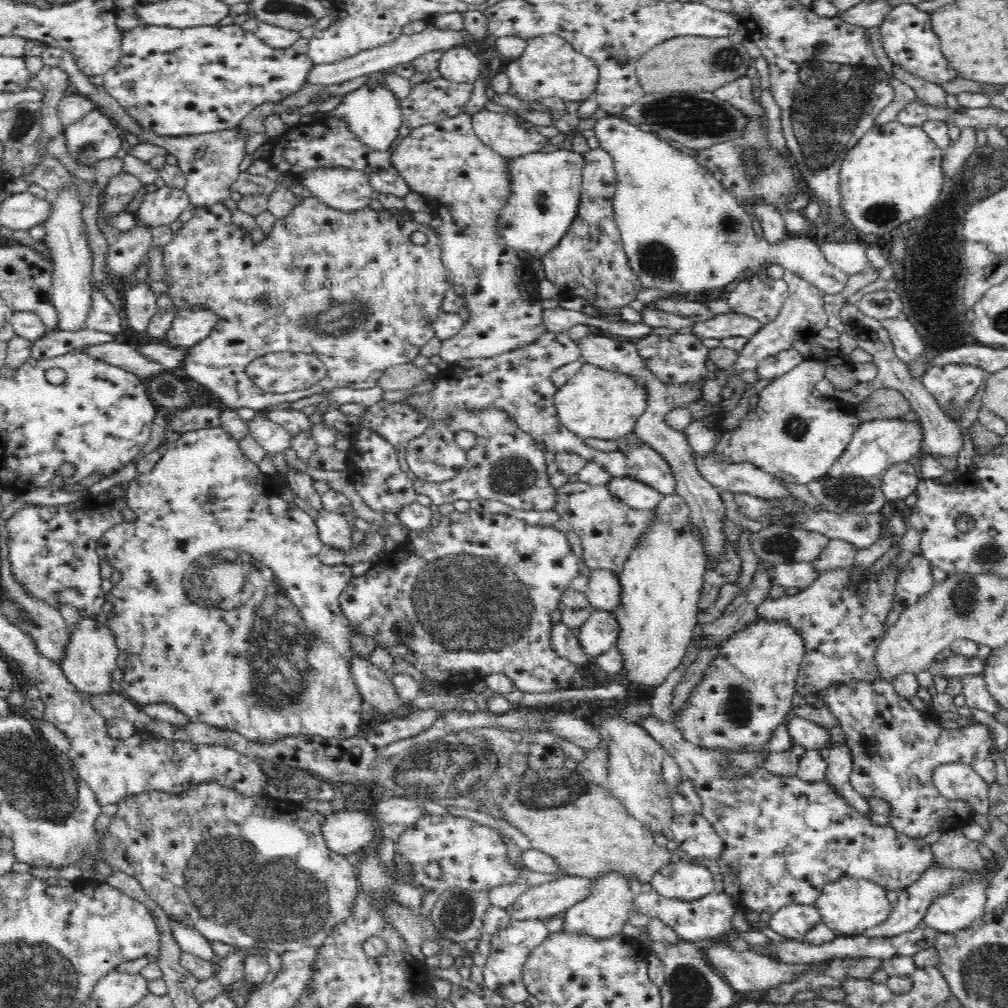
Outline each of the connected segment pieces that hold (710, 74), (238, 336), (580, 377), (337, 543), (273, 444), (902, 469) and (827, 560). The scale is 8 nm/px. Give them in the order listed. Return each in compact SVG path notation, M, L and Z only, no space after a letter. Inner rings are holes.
M700 35L668 38L646 50L638 59L635 66L636 84L640 85L644 94L686 90L713 92L718 86L744 76L752 59L740 43L740 38L730 35L716 38Z
M310 196L310 198L304 198L300 203L295 204L290 214L279 221L279 224L271 230L265 241L255 243L245 229L232 222L231 214L232 212L229 212L222 203L214 204L211 208L198 208L188 222L176 226L174 238L163 247L163 266L167 271L164 281L169 285L168 295L171 297L173 304L178 309L182 309L200 303L204 307L216 311L220 316L220 322L215 328L215 332L210 333L204 340L190 348L190 352L188 352L182 363L181 373L191 385L202 384L206 387L209 392L220 398L220 402L226 405L228 409L251 408L258 412L279 403L291 403L301 398L308 398L312 394L328 394L336 386L349 386L356 389L372 388L376 386L376 380L384 372L386 366L414 360L418 356L420 348L436 335L432 324L441 314L440 300L444 298L444 292L452 289L453 284L449 280L448 271L441 264L441 249L437 232L428 224L420 224L413 218L402 216L401 212L391 212L388 209L376 212L376 210L368 207L358 213L341 213L330 206L324 205L318 198ZM416 230L421 230L428 236L426 245L415 246L411 243L411 235ZM320 318L324 318L326 322L330 320L330 326L324 326L326 330L330 328L330 332L320 330ZM348 318L350 320L356 318L356 320L352 320L352 326L340 326L340 322L344 322ZM286 350L316 355L326 365L326 376L316 384L302 390L292 390L292 392L284 392L284 394L264 392L246 374L248 364L255 358L264 356L264 354Z
M584 363L572 378L557 387L552 404L558 423L579 439L622 439L633 433L636 418L644 412L644 387L623 374Z
M322 510L316 519L319 537L323 544L350 555L351 550L354 548L354 541L352 527L346 521L347 517Z
M255 416L249 423L249 432L270 456L291 448L292 434L267 416Z
M910 461L897 462L881 478L881 489L888 501L903 500L917 491L920 481Z
M830 539L826 548L814 560L810 560L810 565L818 575L837 568L852 567L856 550L849 542Z

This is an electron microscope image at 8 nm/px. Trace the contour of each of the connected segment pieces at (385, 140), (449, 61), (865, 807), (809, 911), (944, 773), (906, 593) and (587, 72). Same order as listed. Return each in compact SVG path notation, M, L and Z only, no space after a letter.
M362 85L343 97L342 102L333 110L333 114L343 115L347 123L367 143L368 146L388 148L388 144L396 138L400 128L400 107L390 89L378 85Z
M468 46L452 47L440 53L436 68L445 81L473 85L480 76L480 68L483 64L486 62L472 53Z
M835 743L830 747L827 760L827 770L825 777L830 779L832 786L836 787L840 794L852 802L852 807L856 807L862 814L870 816L872 809L868 799L863 798L850 782L851 768L853 765L852 751L848 743Z
M788 905L777 910L769 921L771 929L788 940L802 939L821 920L819 907L815 905Z
M946 762L933 770L931 778L933 786L939 791L942 798L965 801L972 806L974 813L987 814L990 812L991 786L970 765L963 762Z
M914 555L897 570L892 586L892 602L901 602L904 608L914 606L935 587L930 573L931 563L924 555Z
M556 35L526 39L522 54L514 59L505 60L504 65L510 82L507 93L526 102L538 102L542 98L552 96L558 96L565 102L583 102L594 97L599 83L599 68L596 63L574 50L564 38Z

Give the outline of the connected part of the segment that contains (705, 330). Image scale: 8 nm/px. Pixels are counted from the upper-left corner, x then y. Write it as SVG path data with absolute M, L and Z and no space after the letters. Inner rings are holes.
M737 313L720 314L704 323L692 325L692 335L698 338L718 338L720 340L736 336L752 336L762 325L748 316Z

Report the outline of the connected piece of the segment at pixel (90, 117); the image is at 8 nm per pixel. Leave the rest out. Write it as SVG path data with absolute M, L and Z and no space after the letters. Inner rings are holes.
M94 105L78 122L72 122L64 129L64 144L71 152L71 158L90 168L103 158L115 156L122 146L115 123Z

